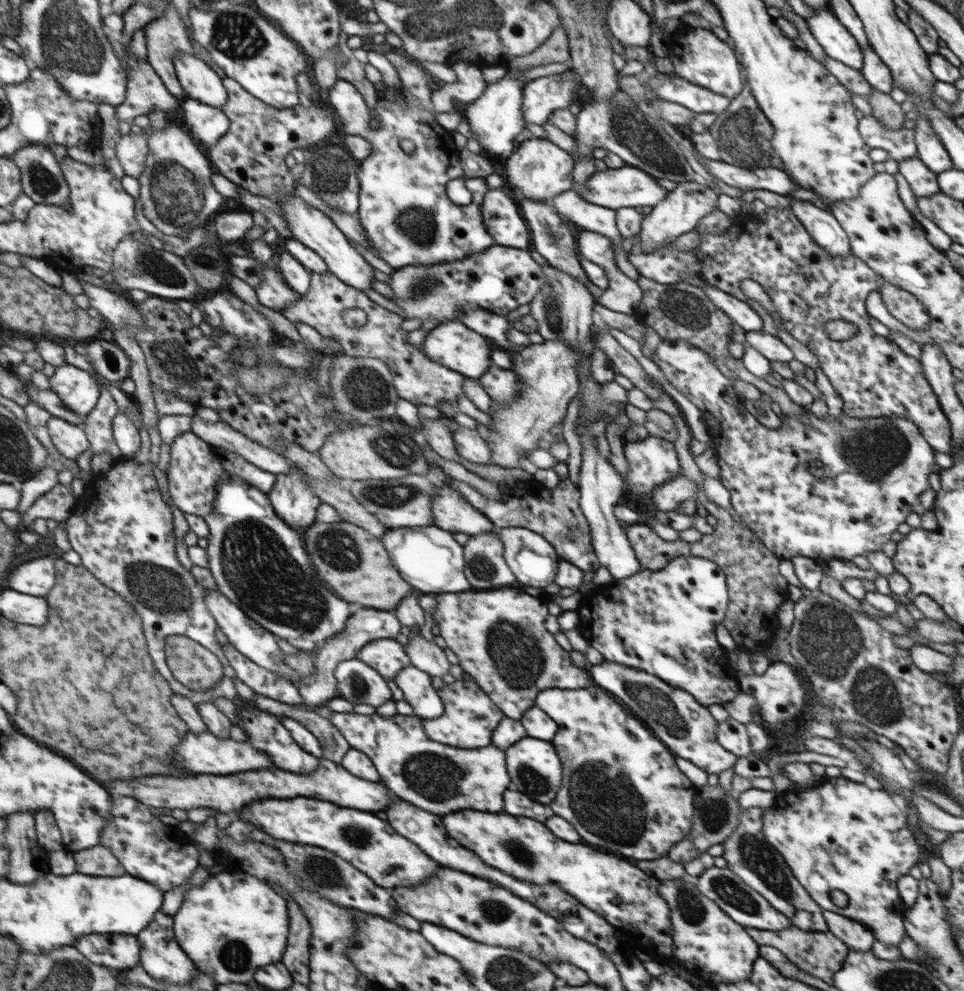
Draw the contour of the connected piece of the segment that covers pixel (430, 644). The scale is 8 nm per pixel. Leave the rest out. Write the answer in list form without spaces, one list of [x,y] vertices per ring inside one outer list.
[[[410,631],[409,642],[404,646],[410,662],[430,676],[444,676],[450,670],[443,648],[434,640],[427,640],[419,632]]]

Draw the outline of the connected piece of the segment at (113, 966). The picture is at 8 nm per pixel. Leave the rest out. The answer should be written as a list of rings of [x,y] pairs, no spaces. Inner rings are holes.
[[[94,933],[78,939],[73,947],[84,953],[93,964],[115,972],[134,968],[141,961],[141,943],[134,935]]]

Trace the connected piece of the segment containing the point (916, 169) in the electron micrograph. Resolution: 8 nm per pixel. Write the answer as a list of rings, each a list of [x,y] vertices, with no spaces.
[[[918,157],[900,162],[899,172],[906,178],[916,198],[932,196],[939,191],[937,174],[932,172]]]

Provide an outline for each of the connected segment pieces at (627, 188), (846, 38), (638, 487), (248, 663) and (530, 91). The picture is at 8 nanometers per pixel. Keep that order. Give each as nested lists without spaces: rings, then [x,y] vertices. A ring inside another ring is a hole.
[[[628,164],[618,169],[609,168],[608,170],[596,171],[585,184],[574,184],[574,188],[581,190],[580,196],[584,200],[615,211],[618,208],[636,208],[636,206],[654,207],[662,202],[669,193],[658,184],[657,179],[653,176]]]
[[[830,7],[814,12],[810,18],[806,19],[806,22],[810,33],[828,57],[862,71],[863,50],[854,36],[834,16]]]
[[[649,435],[641,441],[630,442],[624,439],[623,453],[628,462],[625,485],[627,490],[634,495],[646,495],[655,487],[667,481],[673,481],[681,475],[675,444],[663,438]]]
[[[230,643],[224,644],[223,647],[225,648],[225,657],[229,660],[230,666],[237,669],[238,678],[255,693],[289,705],[303,704],[304,699],[300,696],[296,684],[268,669],[258,666]]]
[[[576,72],[564,74],[550,74],[550,76],[544,76],[544,78],[538,78],[528,82],[524,88],[522,88],[523,97],[521,102],[521,109],[525,124],[544,124],[547,121],[547,117],[551,112],[558,109],[566,109],[572,102],[577,102],[576,92],[582,87],[582,78]]]

